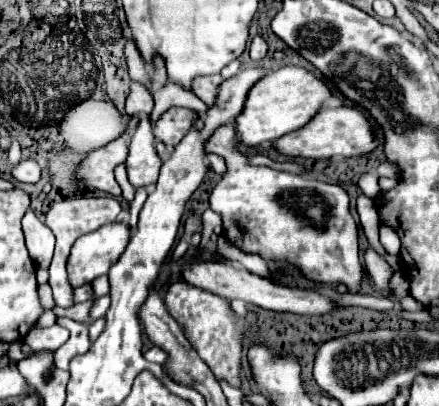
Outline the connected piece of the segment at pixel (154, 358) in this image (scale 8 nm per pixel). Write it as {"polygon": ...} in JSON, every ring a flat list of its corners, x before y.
{"polygon":[[153,346,150,349,148,349,147,351,145,351,143,353,143,356,145,357,145,359,147,359,150,362,154,362,160,365,163,365,167,358,168,355,165,351,163,351,161,348]]}

